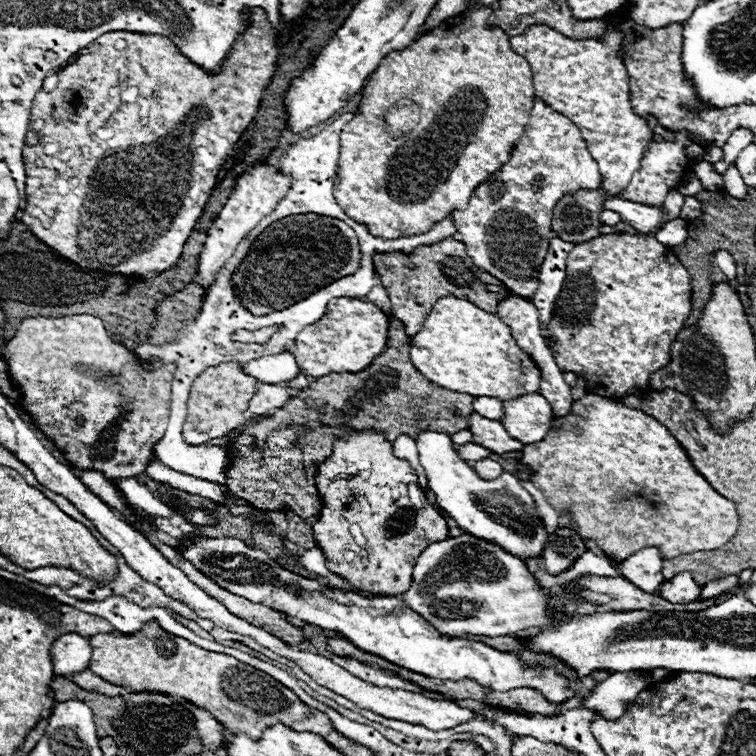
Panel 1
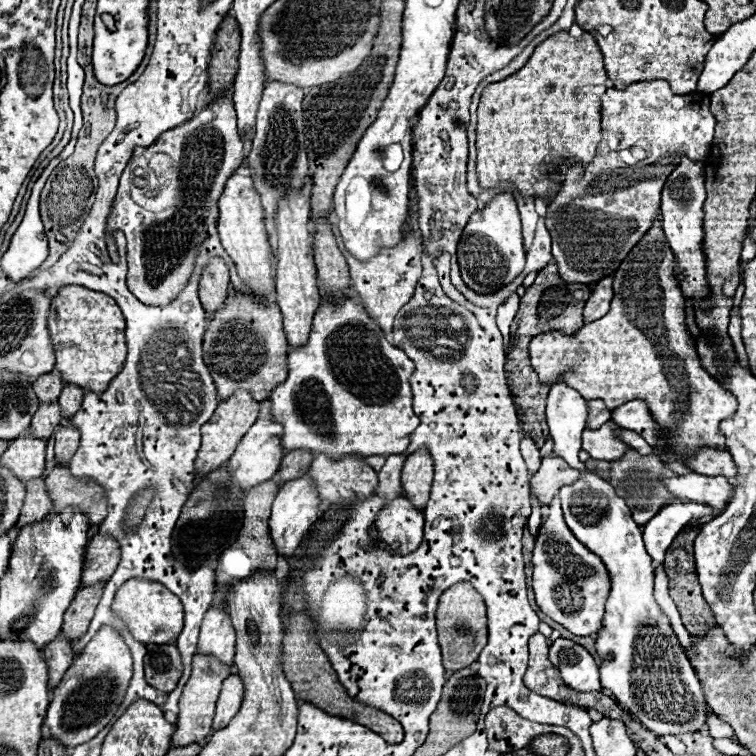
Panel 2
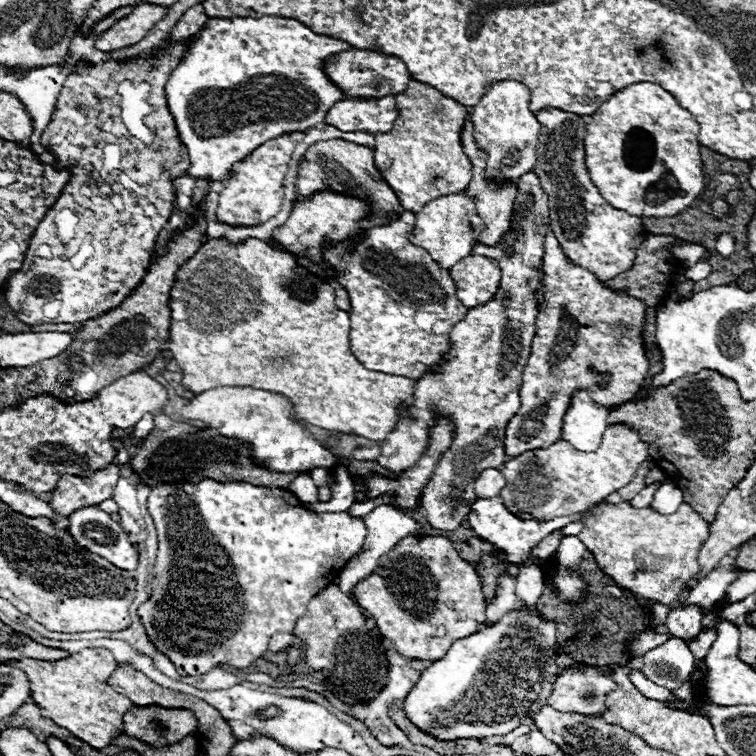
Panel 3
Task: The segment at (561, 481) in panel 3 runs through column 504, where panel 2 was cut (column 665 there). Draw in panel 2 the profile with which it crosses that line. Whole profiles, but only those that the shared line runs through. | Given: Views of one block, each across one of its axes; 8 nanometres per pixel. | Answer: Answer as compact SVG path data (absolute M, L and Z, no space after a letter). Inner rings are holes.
M634 448L624 452L622 458L612 460L610 470L608 470L610 484L616 488L616 494L620 494L620 498L626 500L628 508L632 510L634 522L640 526L644 526L644 522L648 522L648 518L652 518L652 514L656 514L656 510L660 510L660 506L668 506L668 502L676 498L662 484L662 480L668 474L674 474L674 472L666 466L666 462L660 460L658 454L640 456Z

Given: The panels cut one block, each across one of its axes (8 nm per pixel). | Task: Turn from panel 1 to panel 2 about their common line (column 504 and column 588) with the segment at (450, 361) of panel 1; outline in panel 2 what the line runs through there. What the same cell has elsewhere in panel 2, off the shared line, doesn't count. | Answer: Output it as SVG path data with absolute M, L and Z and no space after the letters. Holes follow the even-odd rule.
M658 214L652 230L648 230L616 270L614 298L608 314L586 324L572 336L564 336L562 332L534 336L530 342L532 368L542 382L566 382L586 400L600 398L610 412L632 398L644 400L672 442L672 454L658 452L664 462L680 462L702 444L724 450L724 436L718 424L736 412L736 398L720 388L700 366L684 322L684 298L674 280L674 254L662 230L662 216Z

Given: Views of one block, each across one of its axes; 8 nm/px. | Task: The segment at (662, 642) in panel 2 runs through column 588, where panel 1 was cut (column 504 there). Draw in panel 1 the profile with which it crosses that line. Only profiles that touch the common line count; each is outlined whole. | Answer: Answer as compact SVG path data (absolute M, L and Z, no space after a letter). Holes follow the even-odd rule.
M422 432L416 438L416 446L420 464L426 472L430 490L436 494L438 506L456 520L462 532L484 538L524 562L530 562L542 552L548 532L540 520L534 498L522 488L518 478L504 472L496 480L482 480L466 460L458 458L448 434Z

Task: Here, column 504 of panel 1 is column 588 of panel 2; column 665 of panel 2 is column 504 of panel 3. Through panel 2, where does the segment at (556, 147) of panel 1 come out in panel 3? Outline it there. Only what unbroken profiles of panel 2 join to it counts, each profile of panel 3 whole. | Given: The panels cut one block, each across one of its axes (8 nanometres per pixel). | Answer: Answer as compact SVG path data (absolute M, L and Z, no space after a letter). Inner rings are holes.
M514 80L496 82L486 88L486 94L472 110L472 126L474 126L474 142L480 150L486 150L486 180L494 184L520 180L522 174L530 172L536 164L536 144L540 136L540 124L534 112L528 108L530 92Z

